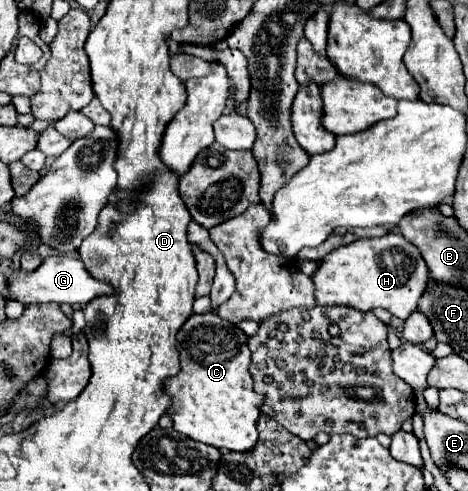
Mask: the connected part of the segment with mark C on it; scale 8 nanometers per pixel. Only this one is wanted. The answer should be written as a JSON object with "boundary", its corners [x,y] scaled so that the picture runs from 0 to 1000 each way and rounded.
{"boundary":[[[455,635],[412,640],[378,676],[378,713],[387,721],[387,758],[353,778],[353,794],[370,811],[357,835],[370,851],[370,872],[421,900],[494,921],[545,912],[562,802],[545,798],[545,774],[536,774],[528,680]]]}

